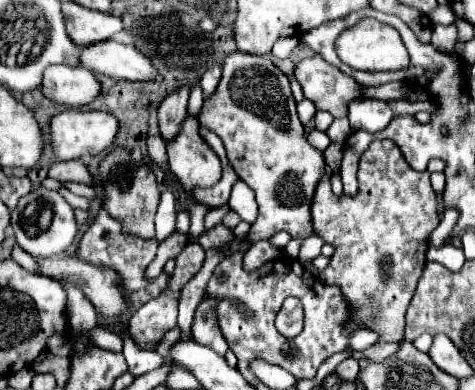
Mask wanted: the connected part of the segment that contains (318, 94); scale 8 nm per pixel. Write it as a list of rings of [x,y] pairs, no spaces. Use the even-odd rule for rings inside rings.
[[[320,56],[298,62],[294,78],[300,82],[304,96],[314,102],[316,110],[326,110],[334,118],[344,118],[348,114],[348,102],[360,96],[354,78],[342,74]]]

